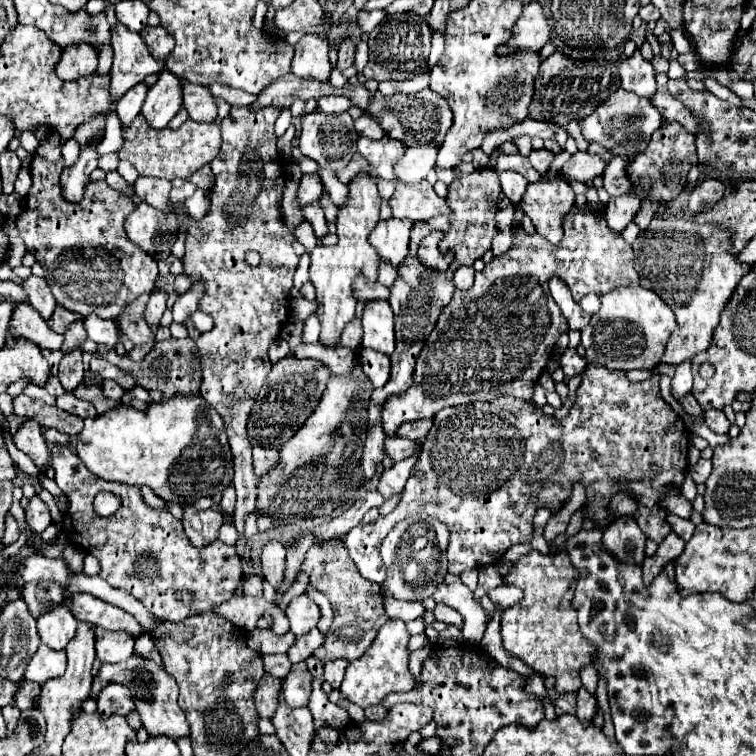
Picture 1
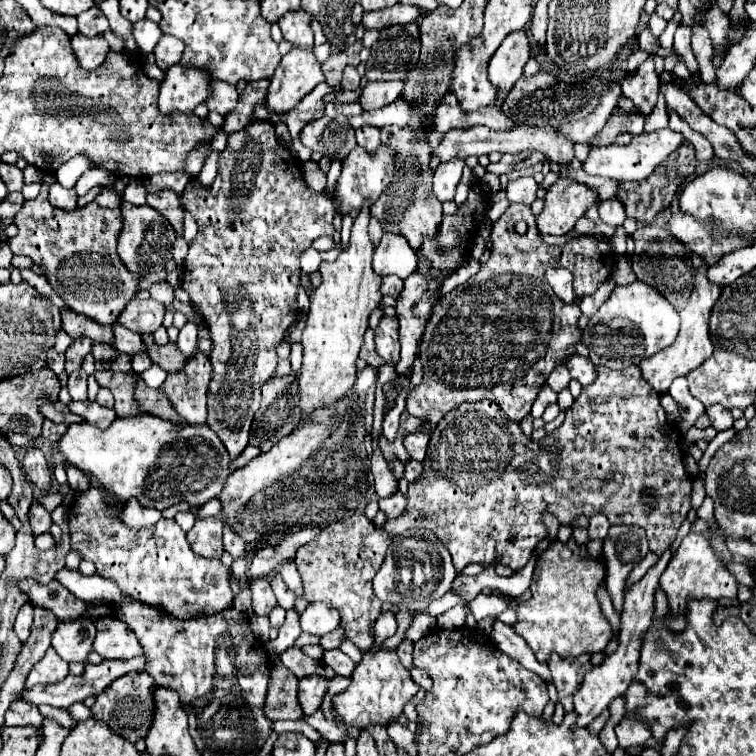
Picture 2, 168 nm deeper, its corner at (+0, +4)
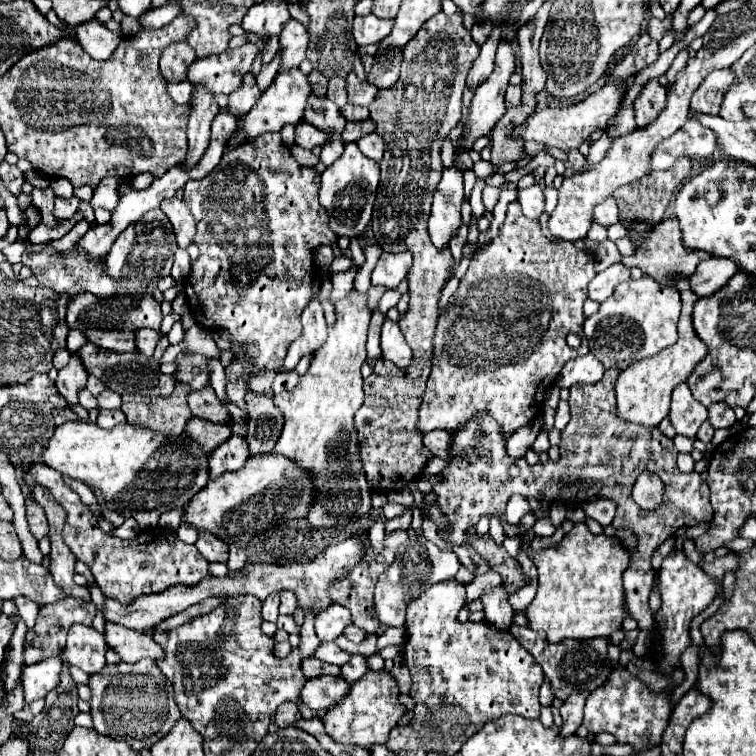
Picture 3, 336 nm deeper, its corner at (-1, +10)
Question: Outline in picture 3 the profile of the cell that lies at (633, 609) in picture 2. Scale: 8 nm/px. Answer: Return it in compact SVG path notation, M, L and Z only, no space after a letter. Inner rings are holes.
M572 692L572 696L562 704L560 714L562 714L562 736L570 736L576 732L576 728L582 724L582 710L584 702L590 696L590 692Z

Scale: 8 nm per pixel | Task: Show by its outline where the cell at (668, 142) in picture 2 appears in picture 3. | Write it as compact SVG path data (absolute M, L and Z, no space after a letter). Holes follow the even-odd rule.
M690 118L684 124L684 128L680 128L678 132L674 132L674 136L658 144L650 160L650 172L668 170L674 164L674 160L680 156L704 158L704 156L712 156L716 150L718 148L714 142L714 132L698 124L698 120Z

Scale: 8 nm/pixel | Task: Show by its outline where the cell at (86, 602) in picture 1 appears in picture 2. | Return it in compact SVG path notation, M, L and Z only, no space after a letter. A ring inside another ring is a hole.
M25 578L17 582L17 588L29 598L33 606L41 606L53 612L59 620L85 618L85 612L89 610L87 602L73 598L73 594L69 594L69 590L65 590L65 586L61 586L57 580L41 584L41 582L33 582L31 578Z

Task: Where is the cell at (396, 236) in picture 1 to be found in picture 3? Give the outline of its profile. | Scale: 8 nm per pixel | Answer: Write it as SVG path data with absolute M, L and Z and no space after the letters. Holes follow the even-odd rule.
M408 250L398 252L398 254L382 252L382 256L378 258L378 264L372 272L372 284L374 286L382 284L386 288L394 288L406 278L410 266L412 266L412 252L408 252Z

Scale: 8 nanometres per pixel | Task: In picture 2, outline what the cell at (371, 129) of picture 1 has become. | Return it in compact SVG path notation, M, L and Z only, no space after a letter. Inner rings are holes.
M363 126L363 128L359 128L355 134L357 134L357 144L361 144L361 148L365 148L367 152L375 152L375 150L381 146L379 128Z

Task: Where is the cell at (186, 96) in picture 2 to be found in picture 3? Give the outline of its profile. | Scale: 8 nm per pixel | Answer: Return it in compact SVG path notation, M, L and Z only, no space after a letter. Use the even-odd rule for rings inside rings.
M254 44L226 50L202 60L194 60L188 68L188 82L194 88L204 88L210 94L230 94L242 82L242 76L250 72L250 66L258 54Z

